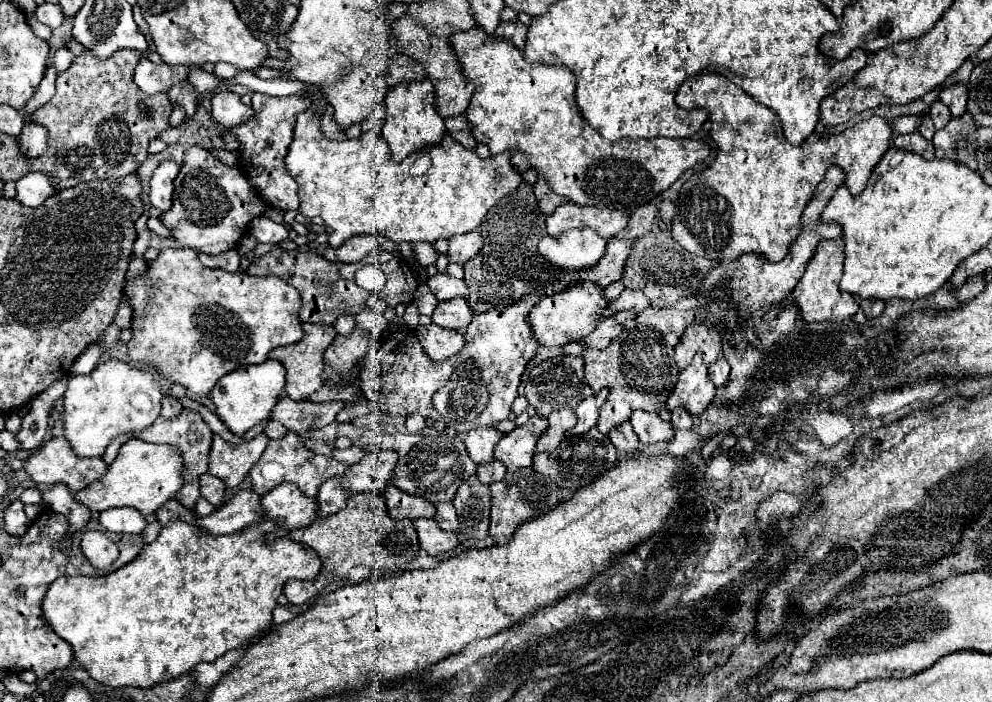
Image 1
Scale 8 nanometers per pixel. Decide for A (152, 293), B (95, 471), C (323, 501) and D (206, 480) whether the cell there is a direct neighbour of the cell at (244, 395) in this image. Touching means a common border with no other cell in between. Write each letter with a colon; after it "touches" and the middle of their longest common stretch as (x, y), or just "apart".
A: touches (235, 370)
B: apart
C: apart
D: apart

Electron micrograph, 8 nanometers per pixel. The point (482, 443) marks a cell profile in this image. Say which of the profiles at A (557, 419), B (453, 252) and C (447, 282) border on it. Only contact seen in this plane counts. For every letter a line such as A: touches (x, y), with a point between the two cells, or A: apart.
A: apart
B: apart
C: apart

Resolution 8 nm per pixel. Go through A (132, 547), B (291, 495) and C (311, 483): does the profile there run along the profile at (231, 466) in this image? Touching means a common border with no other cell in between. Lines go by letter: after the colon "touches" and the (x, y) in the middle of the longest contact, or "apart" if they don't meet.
A: apart
B: apart
C: touches (259, 458)

